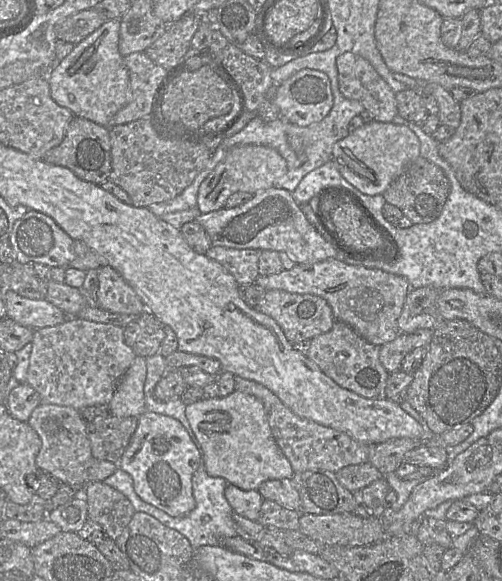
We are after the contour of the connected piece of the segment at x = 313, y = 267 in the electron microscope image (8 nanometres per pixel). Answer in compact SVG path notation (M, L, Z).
M337 258L296 264L290 270L278 274L259 276L253 284L265 290L284 290L296 294L313 294L322 297L330 305L336 320L344 322L373 345L383 346L400 335L398 319L405 300L411 291L409 281L400 275L381 269L351 265Z

